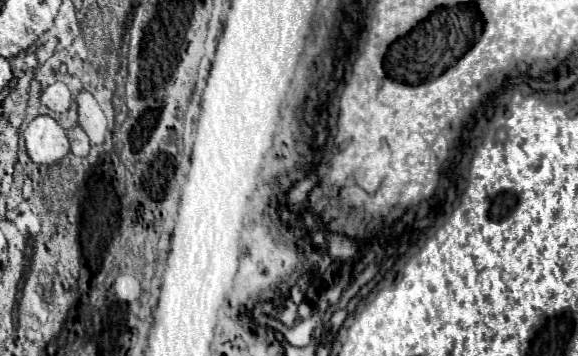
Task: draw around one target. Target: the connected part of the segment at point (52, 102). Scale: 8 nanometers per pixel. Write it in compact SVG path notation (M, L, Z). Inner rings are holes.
M55 83L43 91L41 103L55 113L65 113L71 107L71 93L65 83Z

